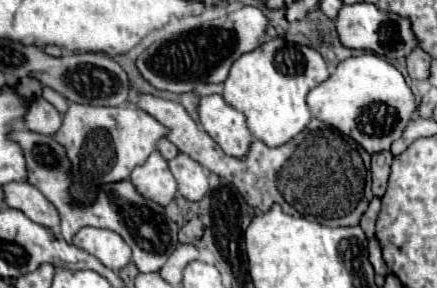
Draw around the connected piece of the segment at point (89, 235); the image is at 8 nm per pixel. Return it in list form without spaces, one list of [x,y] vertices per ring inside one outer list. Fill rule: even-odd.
[[[82,228],[74,236],[74,246],[96,256],[110,270],[122,270],[132,258],[132,252],[122,236],[104,228]]]

